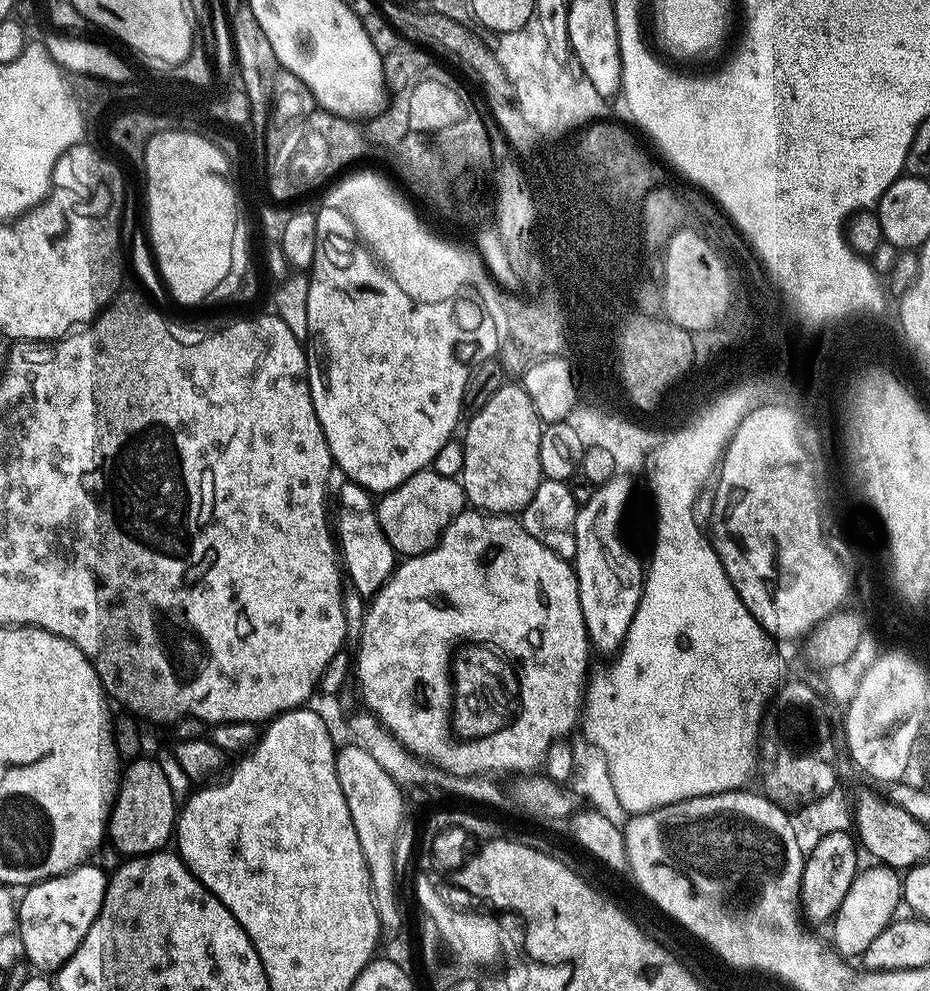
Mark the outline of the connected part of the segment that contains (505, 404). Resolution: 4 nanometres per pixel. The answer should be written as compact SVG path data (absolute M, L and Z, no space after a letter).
M505 382L482 406L482 410L471 413L467 417L468 429L462 435L464 446L464 465L458 477L464 485L464 499L473 509L489 514L519 514L534 498L534 490L538 490L542 479L540 459L538 458L538 442L542 442L542 421L534 410L534 402L530 402L530 394L526 394L523 383Z

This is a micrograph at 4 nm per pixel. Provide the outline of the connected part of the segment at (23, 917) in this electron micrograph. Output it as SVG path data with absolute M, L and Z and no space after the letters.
M89 862L78 865L66 874L39 880L23 889L24 897L19 897L16 910L18 937L24 947L23 959L37 973L59 972L61 966L78 950L78 946L82 946L82 938L86 938L90 926L94 926L94 918L98 918L102 910L108 878L109 873Z

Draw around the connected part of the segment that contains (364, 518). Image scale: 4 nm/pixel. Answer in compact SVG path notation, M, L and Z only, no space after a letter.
M344 483L340 498L343 502L342 508L338 512L338 520L334 522L336 526L336 540L340 551L340 558L344 567L347 581L353 584L359 594L365 598L375 596L382 585L395 571L396 555L390 542L386 541L386 536L381 530L380 523L373 509L366 509L366 500L370 498L369 493L357 484Z

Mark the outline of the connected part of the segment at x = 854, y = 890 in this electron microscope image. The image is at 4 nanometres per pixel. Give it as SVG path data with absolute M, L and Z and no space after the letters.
M879 862L873 863L871 866L873 868L864 866L857 871L854 882L850 882L850 890L846 890L846 898L842 898L842 906L838 906L835 917L830 924L833 940L831 943L834 945L835 951L845 958L863 957L864 951L870 946L870 942L874 942L874 938L878 938L878 934L882 934L882 930L886 930L888 925L897 919L896 907L899 906L900 908L902 904L901 873L897 869Z

